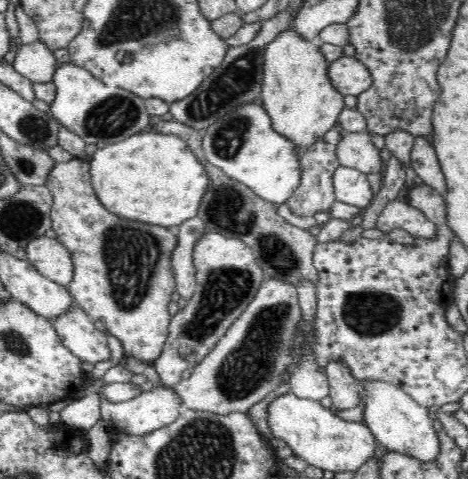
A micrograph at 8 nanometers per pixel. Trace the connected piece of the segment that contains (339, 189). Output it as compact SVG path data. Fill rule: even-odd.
M341 166L333 171L332 191L336 201L364 210L373 200L369 179L361 171Z

